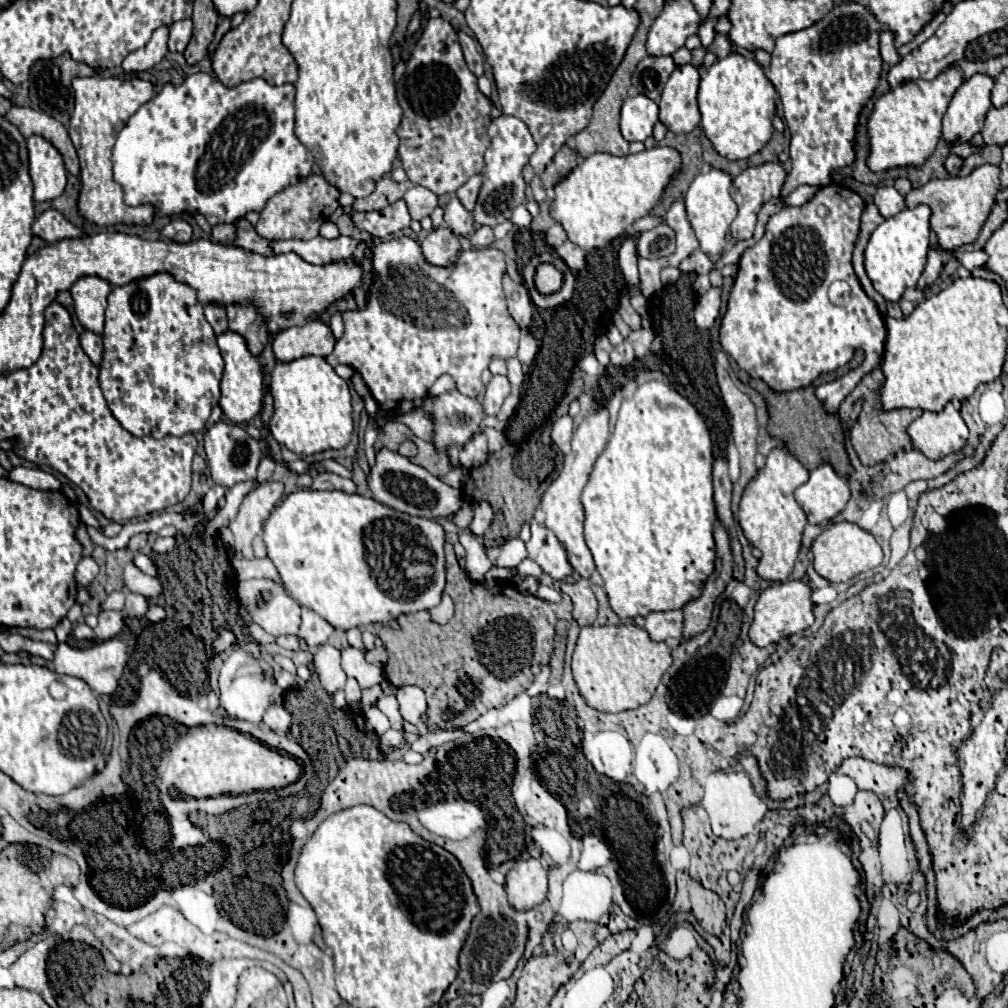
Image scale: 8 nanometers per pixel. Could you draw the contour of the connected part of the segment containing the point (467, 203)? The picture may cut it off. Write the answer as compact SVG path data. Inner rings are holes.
M471 176L455 194L459 198L459 202L469 210L473 212L473 206L477 202L477 196L479 196L479 190L481 190L481 176Z

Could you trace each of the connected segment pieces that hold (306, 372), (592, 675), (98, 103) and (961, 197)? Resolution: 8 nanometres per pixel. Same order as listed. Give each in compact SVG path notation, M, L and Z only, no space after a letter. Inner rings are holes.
M303 356L293 362L277 362L271 370L271 394L275 400L275 414L271 418L271 434L273 438L287 446L291 452L301 456L311 456L325 450L345 448L353 434L353 408L351 408L351 392L343 378L335 374L335 370L321 356Z
M635 624L627 626L587 626L581 630L577 648L573 652L573 676L575 682L585 696L587 704L599 712L623 712L623 710L633 710L643 704L647 704L661 680L661 676L667 672L671 666L671 650L667 648L665 642L655 642L647 636L647 632Z
M75 78L75 110L69 124L69 136L77 150L81 162L81 192L79 192L79 214L99 226L111 224L145 224L153 222L153 206L125 206L123 190L113 180L111 172L111 150L115 136L121 132L123 124L131 118L133 112L153 96L153 86L147 80L119 80L119 78Z
M983 164L973 170L969 176L953 176L947 180L931 180L919 190L911 190L907 194L907 206L915 208L917 204L927 204L931 208L931 230L937 234L939 246L943 250L957 250L963 244L971 244L977 240L981 226L985 224L995 196L999 192L999 168L991 164Z

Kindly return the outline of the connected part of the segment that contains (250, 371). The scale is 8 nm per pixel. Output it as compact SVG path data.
M225 332L217 338L221 356L225 360L223 380L221 380L221 400L219 406L223 414L235 424L249 424L261 412L261 398L263 398L263 374L261 364L253 358L247 350L245 340L235 332Z

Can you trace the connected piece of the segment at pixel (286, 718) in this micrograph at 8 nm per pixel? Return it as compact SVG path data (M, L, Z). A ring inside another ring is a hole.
M281 706L269 708L265 712L265 716L263 716L263 722L265 722L265 726L269 726L275 732L291 730L291 714L285 708L281 708Z

